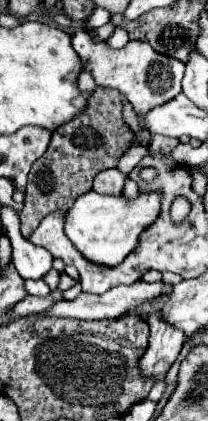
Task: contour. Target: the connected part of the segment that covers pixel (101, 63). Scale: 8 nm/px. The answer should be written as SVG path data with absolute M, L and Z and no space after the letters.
M79 28L73 32L73 48L83 62L83 68L93 74L97 86L115 88L127 96L127 100L131 102L133 112L137 116L139 128L147 128L143 124L143 116L151 108L165 104L167 100L173 100L181 92L185 64L175 58L167 58L163 54L157 54L147 42L145 44L143 42L129 42L121 50L109 50L109 46L105 42L91 40L89 32Z

